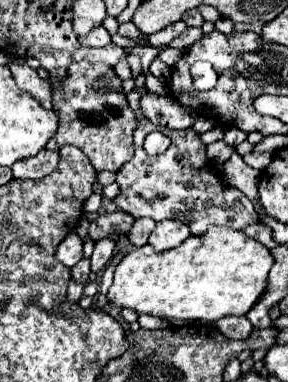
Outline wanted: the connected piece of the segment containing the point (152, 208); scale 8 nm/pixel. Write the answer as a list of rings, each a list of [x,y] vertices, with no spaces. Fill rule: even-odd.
[[[136,86],[128,94],[128,102],[132,104],[140,120],[140,128],[136,130],[136,136],[134,136],[132,160],[124,164],[124,168],[120,168],[116,174],[116,182],[120,184],[120,194],[114,200],[116,208],[132,214],[134,218],[148,216],[156,222],[180,220],[192,228],[194,236],[204,234],[208,226],[214,226],[214,224],[230,226],[236,230],[242,230],[248,224],[256,224],[258,214],[252,202],[238,188],[230,188],[224,182],[224,178],[220,178],[218,172],[210,168],[210,162],[206,158],[206,146],[200,142],[200,134],[196,134],[192,128],[190,130],[168,130],[164,126],[152,124],[142,114],[140,98],[144,92],[148,92],[146,86]],[[154,130],[162,130],[172,140],[168,150],[158,156],[146,154],[142,146],[144,136]]]

